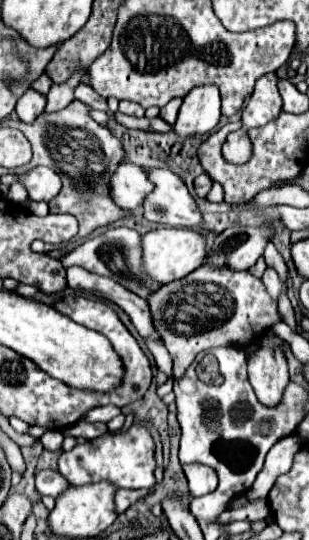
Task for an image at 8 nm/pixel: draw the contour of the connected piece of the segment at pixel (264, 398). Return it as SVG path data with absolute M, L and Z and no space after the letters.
M259 347L257 353L249 359L249 381L263 405L279 405L283 391L289 385L287 359L281 357L281 353L275 349Z

